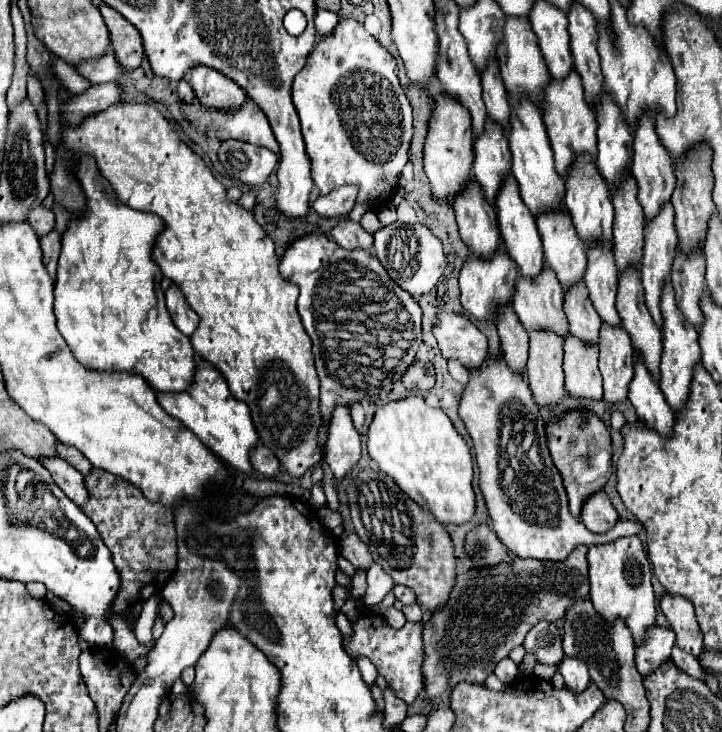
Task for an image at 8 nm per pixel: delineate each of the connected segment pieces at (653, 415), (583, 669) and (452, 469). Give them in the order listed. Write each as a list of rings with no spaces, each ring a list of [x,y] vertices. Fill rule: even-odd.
[[[641,359],[635,361],[633,369],[635,373],[629,383],[629,401],[635,405],[637,417],[661,435],[671,435],[675,425],[675,413],[667,405],[659,383],[653,379],[653,375],[645,367],[645,363],[641,363]]]
[[[563,657],[559,663],[559,673],[565,677],[565,685],[575,693],[585,691],[585,687],[591,681],[585,661],[577,657]]]
[[[411,395],[381,405],[367,431],[367,451],[377,467],[393,477],[413,501],[433,511],[439,523],[461,525],[475,517],[469,445],[455,431],[445,411],[429,407],[423,395]]]

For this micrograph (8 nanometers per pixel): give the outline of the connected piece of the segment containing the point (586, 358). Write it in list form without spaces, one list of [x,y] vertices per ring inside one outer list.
[[[567,333],[565,337],[565,357],[563,357],[563,371],[565,371],[565,389],[577,397],[601,399],[601,373],[597,369],[599,347],[593,343],[583,343],[575,335]]]

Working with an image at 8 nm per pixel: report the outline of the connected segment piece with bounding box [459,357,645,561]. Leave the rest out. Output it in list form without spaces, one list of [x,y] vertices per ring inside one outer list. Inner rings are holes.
[[[503,357],[487,359],[479,369],[469,371],[469,383],[459,401],[459,417],[473,439],[479,489],[493,529],[513,555],[523,559],[561,561],[577,545],[609,543],[617,537],[645,531],[641,521],[619,519],[611,531],[597,535],[569,513],[561,475],[547,451],[543,415],[533,401],[525,375],[513,371]],[[507,467],[517,467],[517,471],[507,475]]]

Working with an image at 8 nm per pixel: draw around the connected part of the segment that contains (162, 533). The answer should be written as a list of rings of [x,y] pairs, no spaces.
[[[91,469],[91,473],[85,477],[85,487],[89,491],[89,501],[81,507],[81,511],[95,523],[121,577],[121,589],[113,601],[113,611],[121,615],[127,607],[143,603],[161,593],[173,575],[177,565],[173,509],[163,507],[161,503],[149,503],[133,483],[103,469]]]

